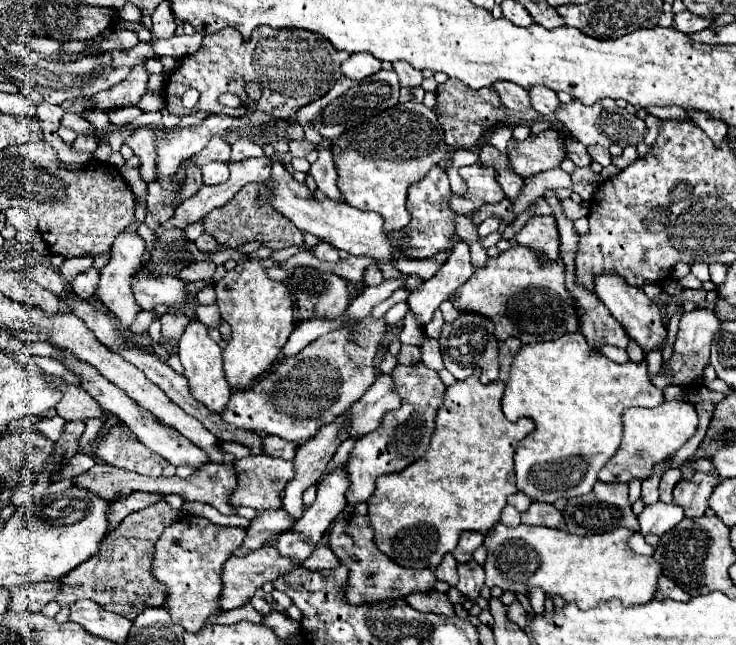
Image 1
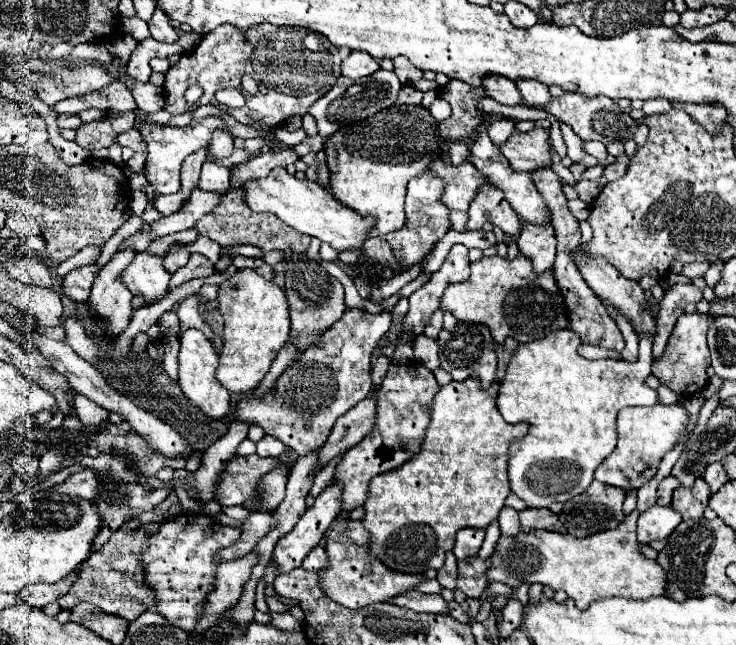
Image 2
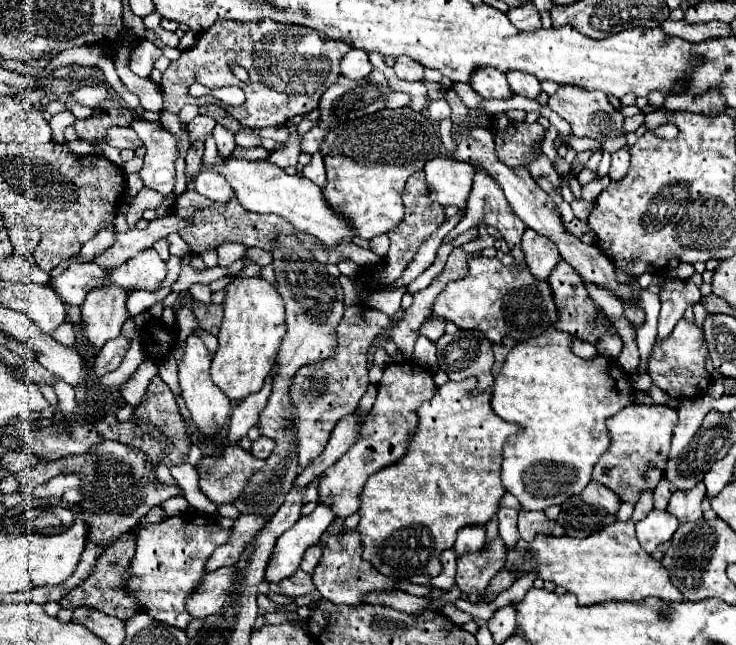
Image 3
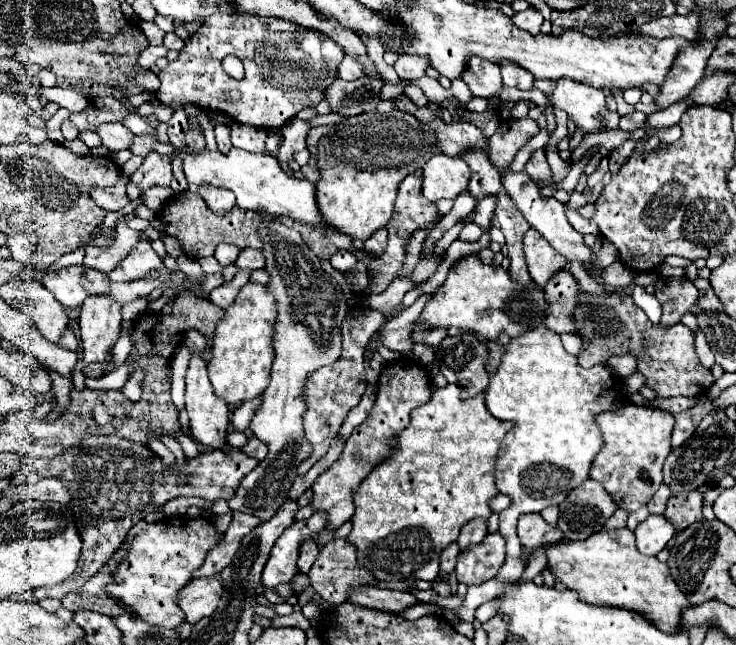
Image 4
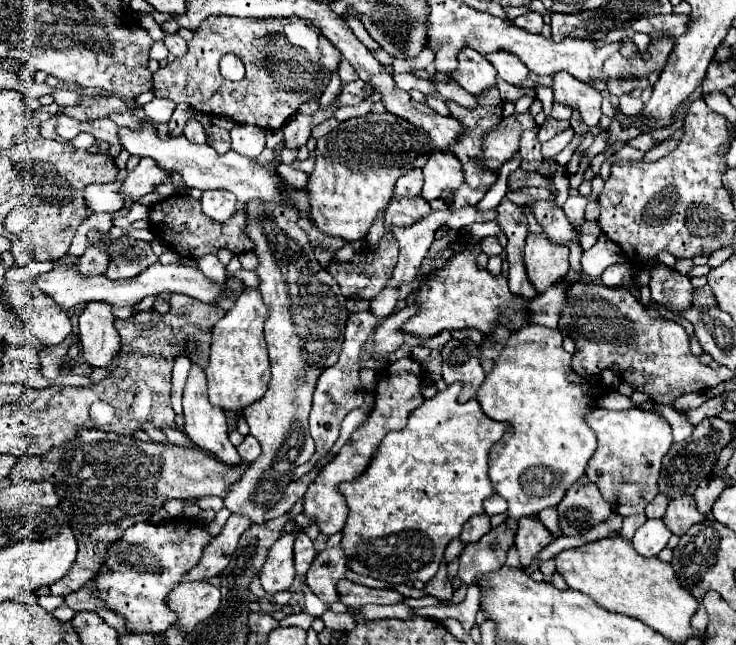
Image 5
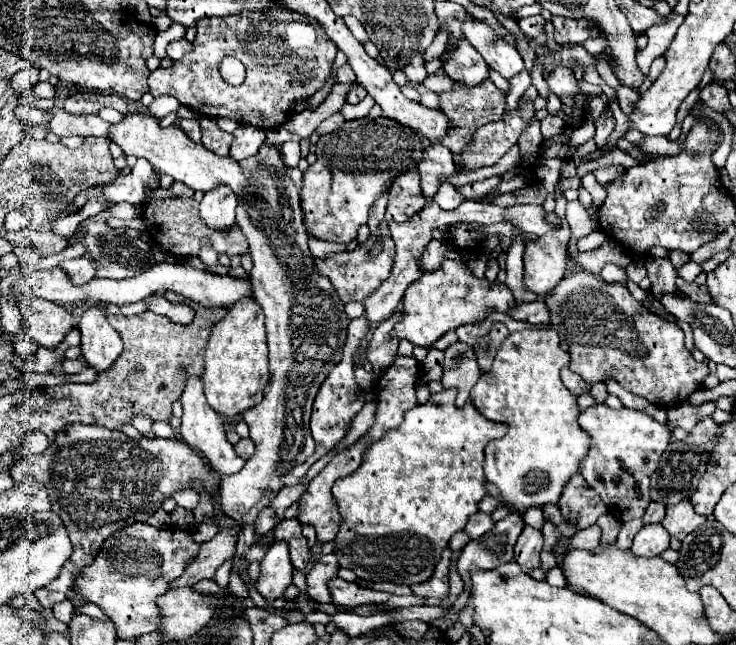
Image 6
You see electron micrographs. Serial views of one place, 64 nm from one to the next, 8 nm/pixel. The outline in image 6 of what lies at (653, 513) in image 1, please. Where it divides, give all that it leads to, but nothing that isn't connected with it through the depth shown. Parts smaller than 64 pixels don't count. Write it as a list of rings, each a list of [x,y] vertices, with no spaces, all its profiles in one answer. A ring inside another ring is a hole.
[[[660,524],[644,526],[632,542],[632,554],[646,558],[660,556],[666,548],[670,548],[670,534]]]

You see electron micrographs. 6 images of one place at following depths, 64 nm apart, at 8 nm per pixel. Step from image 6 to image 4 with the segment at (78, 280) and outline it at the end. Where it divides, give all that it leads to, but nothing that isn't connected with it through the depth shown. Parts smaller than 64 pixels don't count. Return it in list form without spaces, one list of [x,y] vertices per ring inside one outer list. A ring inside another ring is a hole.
[[[124,220],[116,226],[116,230],[118,230],[118,238],[112,246],[106,246],[106,248],[84,246],[84,252],[86,252],[84,266],[86,268],[96,268],[98,272],[110,272],[134,248],[132,244],[142,240],[136,230],[128,228],[128,224]]]

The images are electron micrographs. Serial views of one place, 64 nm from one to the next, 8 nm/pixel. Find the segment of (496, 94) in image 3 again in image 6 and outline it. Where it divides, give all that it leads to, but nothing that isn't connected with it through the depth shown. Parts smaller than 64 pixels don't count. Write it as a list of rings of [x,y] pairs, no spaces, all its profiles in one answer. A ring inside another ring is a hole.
[[[462,40],[456,44],[456,48],[452,48],[452,56],[448,56],[444,62],[444,72],[452,80],[460,80],[466,86],[476,86],[488,78],[488,66],[484,64],[484,58],[468,40]]]

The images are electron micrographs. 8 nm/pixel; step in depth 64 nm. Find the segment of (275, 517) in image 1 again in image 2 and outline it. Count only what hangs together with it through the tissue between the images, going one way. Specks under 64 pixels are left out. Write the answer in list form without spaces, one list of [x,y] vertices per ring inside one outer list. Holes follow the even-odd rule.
[[[252,512],[240,526],[240,540],[236,544],[228,546],[228,548],[222,548],[216,554],[216,562],[222,564],[222,562],[228,562],[228,560],[238,560],[244,554],[252,552],[252,548],[258,544],[258,540],[264,538],[270,532],[272,526],[274,526],[272,514]]]

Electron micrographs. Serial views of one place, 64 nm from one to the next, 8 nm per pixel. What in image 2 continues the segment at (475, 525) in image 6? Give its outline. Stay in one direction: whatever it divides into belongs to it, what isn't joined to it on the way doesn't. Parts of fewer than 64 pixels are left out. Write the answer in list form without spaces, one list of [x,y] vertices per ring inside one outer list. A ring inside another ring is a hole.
[[[462,528],[456,536],[456,544],[454,544],[454,556],[458,560],[476,556],[480,546],[484,542],[484,530],[476,530],[476,528]]]

